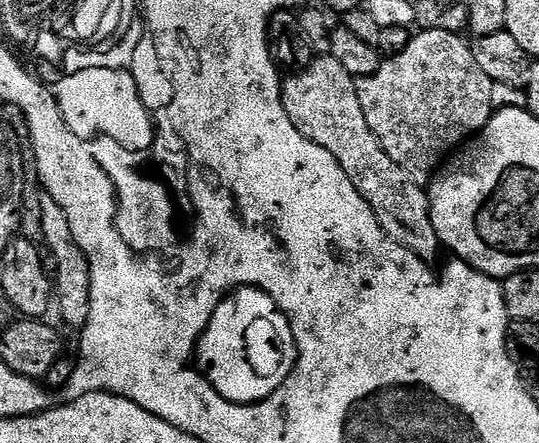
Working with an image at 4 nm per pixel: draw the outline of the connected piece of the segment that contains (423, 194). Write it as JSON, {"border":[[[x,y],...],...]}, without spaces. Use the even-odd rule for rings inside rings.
{"border":[[[330,56],[312,57],[304,70],[288,73],[282,79],[285,112],[289,116],[289,120],[293,120],[297,132],[301,132],[312,142],[325,148],[325,152],[333,152],[337,164],[341,164],[341,168],[345,168],[349,180],[353,180],[357,192],[361,192],[361,196],[367,201],[369,208],[373,208],[385,233],[395,242],[400,242],[407,250],[412,250],[424,262],[434,263],[434,258],[438,256],[439,250],[441,251],[441,243],[433,228],[426,189],[420,183],[413,181],[400,166],[393,164],[393,160],[381,148],[377,136],[373,136],[373,132],[365,120],[365,112],[361,112],[361,100],[357,100],[355,80],[349,72],[345,72],[345,68],[341,68],[341,64],[337,64],[335,58]]]}

